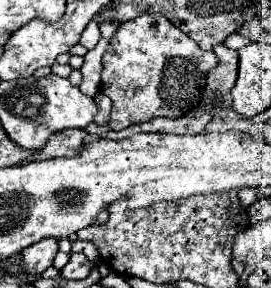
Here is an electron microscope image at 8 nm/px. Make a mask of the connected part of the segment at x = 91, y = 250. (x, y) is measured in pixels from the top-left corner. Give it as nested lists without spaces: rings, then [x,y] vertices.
[[[77,239],[72,243],[71,252],[83,252],[91,262],[100,263],[97,247],[92,242]]]

